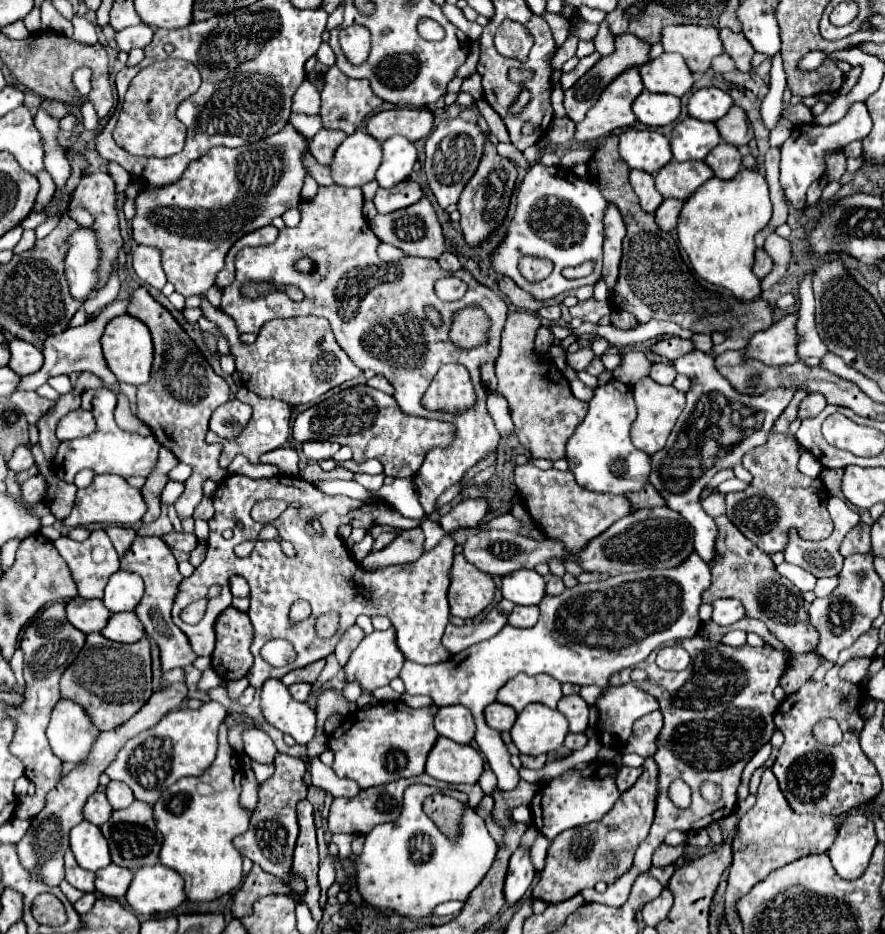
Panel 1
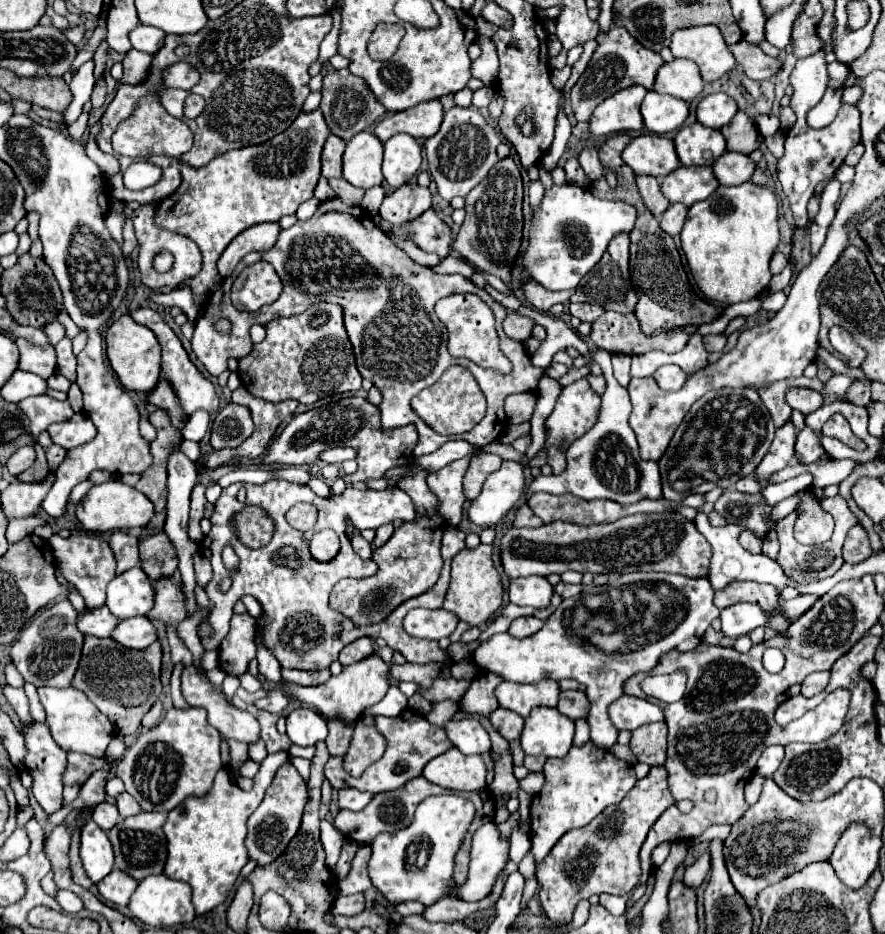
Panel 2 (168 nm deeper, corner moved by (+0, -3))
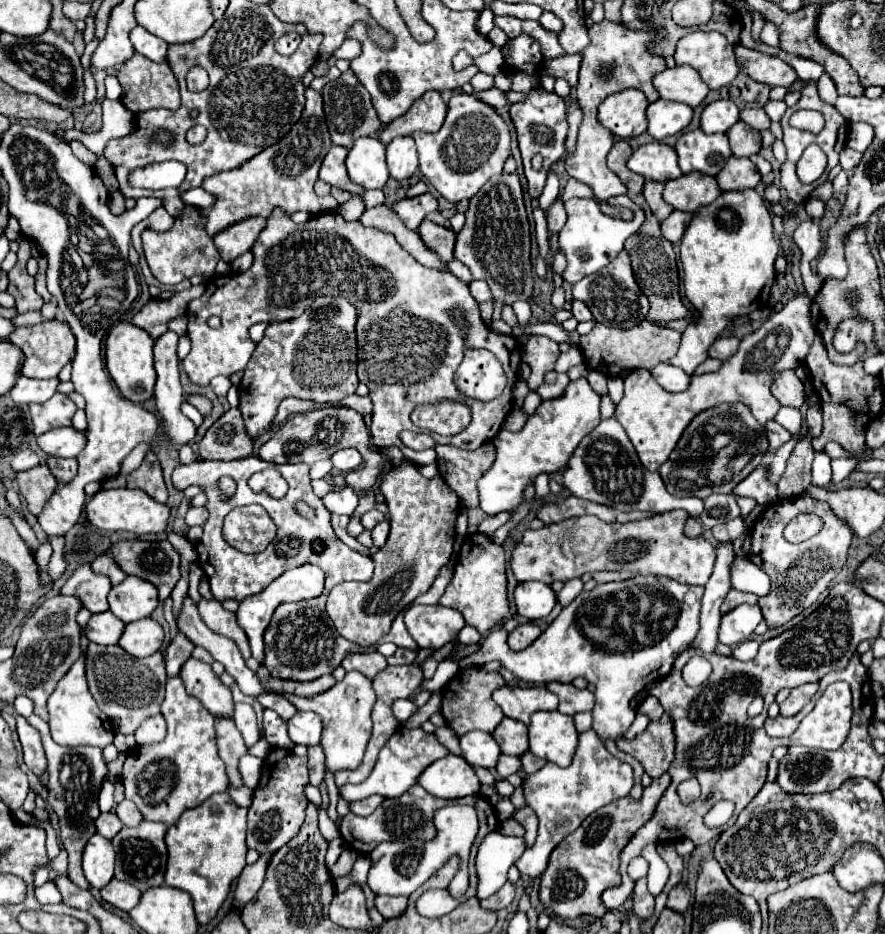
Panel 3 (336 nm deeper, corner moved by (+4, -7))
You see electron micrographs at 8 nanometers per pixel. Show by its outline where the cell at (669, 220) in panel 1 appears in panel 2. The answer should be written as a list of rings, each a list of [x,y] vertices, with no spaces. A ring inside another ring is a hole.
[[[670,204],[666,208],[666,212],[662,214],[662,218],[660,218],[662,230],[666,230],[666,234],[670,234],[670,236],[680,234],[680,230],[684,226],[684,220],[686,220],[686,212],[688,212],[686,206],[682,206],[682,204]]]

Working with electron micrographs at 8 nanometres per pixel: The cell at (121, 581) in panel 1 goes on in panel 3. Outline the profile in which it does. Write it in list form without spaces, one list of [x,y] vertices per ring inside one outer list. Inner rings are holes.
[[[126,576],[126,580],[110,590],[110,612],[122,622],[148,618],[158,606],[158,590],[146,580]],[[132,616],[132,618],[130,618]]]

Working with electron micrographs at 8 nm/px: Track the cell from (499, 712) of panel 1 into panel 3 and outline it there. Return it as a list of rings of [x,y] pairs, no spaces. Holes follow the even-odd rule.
[[[504,718],[492,736],[498,740],[502,754],[522,756],[528,750],[528,726],[518,720]]]

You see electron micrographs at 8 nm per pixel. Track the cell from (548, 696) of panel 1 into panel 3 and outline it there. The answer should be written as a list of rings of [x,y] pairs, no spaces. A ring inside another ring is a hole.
[[[502,686],[492,694],[504,716],[530,724],[530,716],[538,710],[556,710],[558,698],[540,686]]]

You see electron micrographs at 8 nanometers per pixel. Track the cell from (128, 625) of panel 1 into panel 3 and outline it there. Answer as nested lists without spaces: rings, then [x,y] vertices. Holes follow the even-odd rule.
[[[146,618],[146,620],[136,620],[136,622],[130,622],[120,638],[120,646],[136,656],[136,658],[144,658],[144,656],[150,656],[154,652],[158,652],[162,648],[162,640],[164,640],[164,630],[162,626],[152,620],[152,618]]]

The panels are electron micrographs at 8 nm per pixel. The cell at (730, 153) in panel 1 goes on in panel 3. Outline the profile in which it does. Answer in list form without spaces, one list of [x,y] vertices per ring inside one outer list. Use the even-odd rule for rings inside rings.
[[[732,156],[732,160],[726,162],[726,168],[722,168],[722,172],[716,176],[718,186],[724,192],[756,188],[760,178],[762,176],[760,176],[758,168],[750,162],[750,158],[736,158],[736,156]]]

